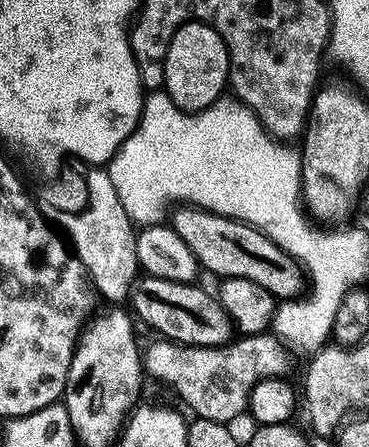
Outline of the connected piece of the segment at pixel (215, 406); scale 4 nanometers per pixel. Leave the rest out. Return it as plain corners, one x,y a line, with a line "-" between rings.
270,332
266,333
252,333
250,335
240,336
238,339
232,339
225,345
216,345
215,347
201,347
200,345
176,345
174,341
169,341
166,339
155,339
155,342
151,346
144,348
142,350
143,355
143,368
145,370
146,376
151,377
155,381
160,381
163,385
171,385
171,389
192,409
194,416
201,420
215,420
219,424
226,425
228,423
234,423
239,416
246,414
248,412
248,405
250,403
250,393
257,386
257,383
261,383
267,377
280,377
282,378
287,372
286,369
291,365
292,354
289,352
288,346
284,342
280,341
278,337
272,335

